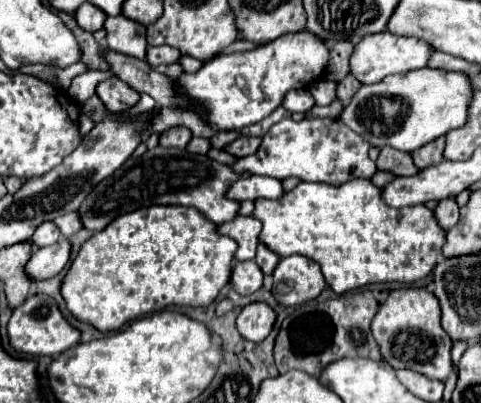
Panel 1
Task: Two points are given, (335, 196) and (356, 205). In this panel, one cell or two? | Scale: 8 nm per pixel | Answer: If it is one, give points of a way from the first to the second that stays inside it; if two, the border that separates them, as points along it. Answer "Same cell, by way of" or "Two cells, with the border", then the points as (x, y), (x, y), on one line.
Same cell, by way of (345, 196)

